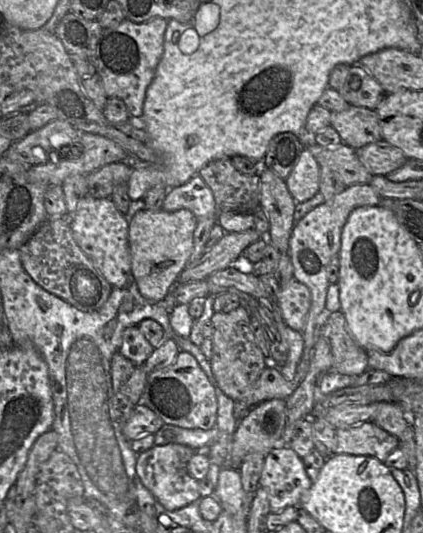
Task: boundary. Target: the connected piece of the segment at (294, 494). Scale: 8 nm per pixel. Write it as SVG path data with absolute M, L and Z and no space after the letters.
M277 447L265 456L258 485L267 493L270 513L278 513L286 507L299 506L300 498L311 484L302 459L292 449Z

